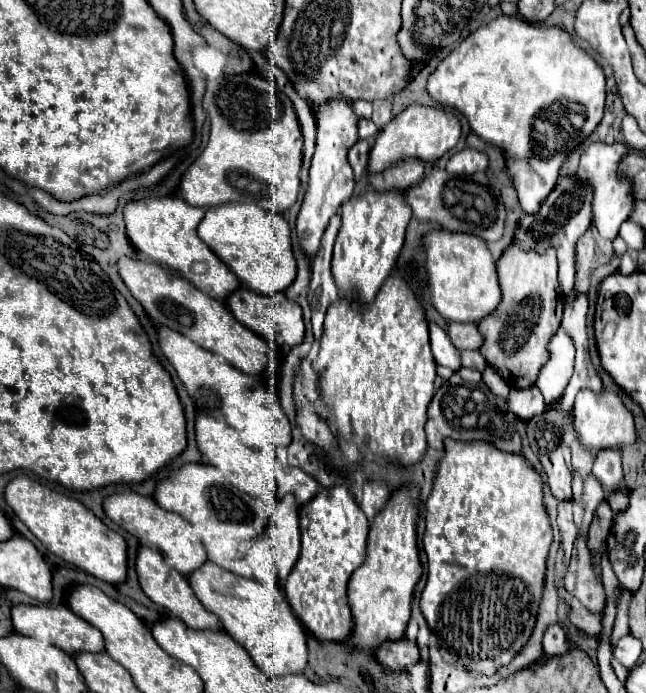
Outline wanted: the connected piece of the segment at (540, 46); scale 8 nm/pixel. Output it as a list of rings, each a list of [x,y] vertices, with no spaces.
[[[518,14],[498,16],[496,20],[478,26],[460,46],[456,46],[432,72],[428,92],[434,100],[460,110],[472,130],[504,150],[508,172],[514,176],[524,212],[538,214],[540,202],[552,192],[558,172],[568,152],[572,152],[602,120],[606,100],[606,76],[602,66],[580,48],[562,26],[540,26],[524,20]]]

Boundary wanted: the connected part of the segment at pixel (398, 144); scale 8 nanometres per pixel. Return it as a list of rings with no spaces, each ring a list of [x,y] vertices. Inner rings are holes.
[[[412,104],[406,110],[402,110],[398,116],[394,116],[384,126],[384,130],[378,134],[374,146],[368,154],[366,178],[370,176],[370,172],[382,170],[384,166],[390,166],[390,164],[394,164],[398,160],[404,160],[404,158],[440,160],[450,148],[454,148],[458,138],[460,138],[460,122],[454,114],[450,114],[446,110],[430,108],[430,106]]]

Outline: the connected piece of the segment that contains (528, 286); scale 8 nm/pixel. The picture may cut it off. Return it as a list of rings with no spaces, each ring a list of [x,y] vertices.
[[[512,242],[496,262],[502,302],[500,306],[478,322],[484,334],[480,352],[486,362],[498,370],[498,374],[512,388],[534,386],[540,366],[544,366],[548,338],[558,330],[562,320],[562,294],[558,283],[558,261],[556,250],[550,246],[546,252],[526,248],[524,242]]]

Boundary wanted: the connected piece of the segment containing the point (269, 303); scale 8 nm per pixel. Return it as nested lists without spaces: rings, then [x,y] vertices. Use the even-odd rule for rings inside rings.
[[[238,288],[228,300],[226,300],[230,312],[236,316],[238,322],[244,322],[250,330],[264,336],[270,342],[276,342],[278,346],[296,346],[304,340],[304,322],[302,322],[302,308],[300,304],[286,298],[284,292],[278,294],[256,294],[248,288]]]

